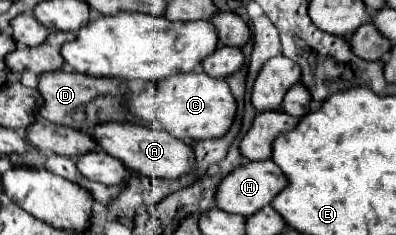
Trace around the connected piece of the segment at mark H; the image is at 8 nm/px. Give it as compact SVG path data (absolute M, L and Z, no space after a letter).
M271 159L245 163L221 181L221 185L217 189L217 207L227 213L239 213L239 215L251 217L261 207L269 205L275 199L275 195L279 195L279 191L283 191L287 185L289 185L289 181L287 181L285 173L279 167L275 167L275 163L271 163Z

